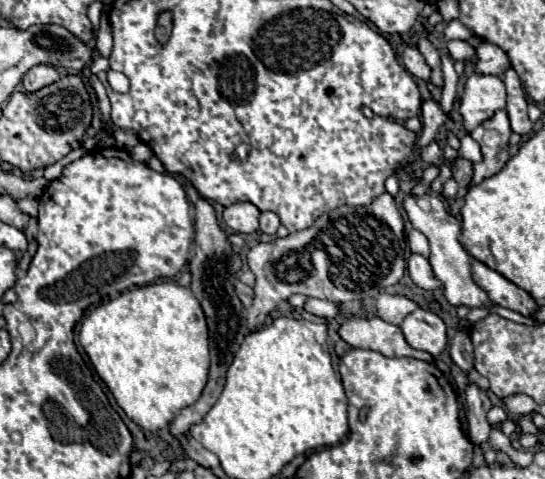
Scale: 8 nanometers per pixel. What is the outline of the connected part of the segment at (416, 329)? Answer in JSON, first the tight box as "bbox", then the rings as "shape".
{"bbox":[402,308,448,358],"shape":[[[416,308],[414,312],[410,312],[404,322],[402,322],[402,332],[406,342],[416,348],[416,350],[424,350],[430,352],[434,358],[440,356],[440,352],[446,348],[448,340],[446,340],[446,326],[442,322],[442,318],[430,310],[424,308]]]}

